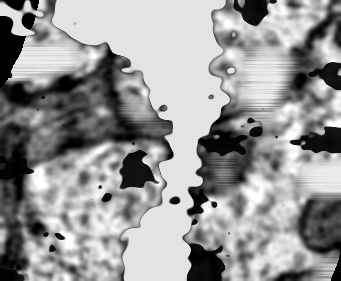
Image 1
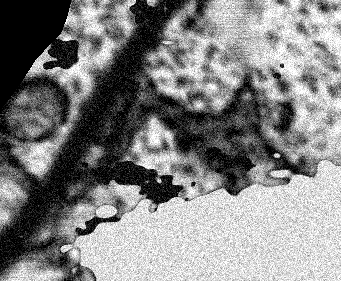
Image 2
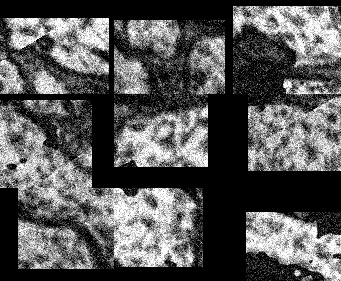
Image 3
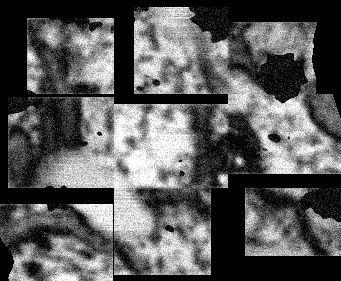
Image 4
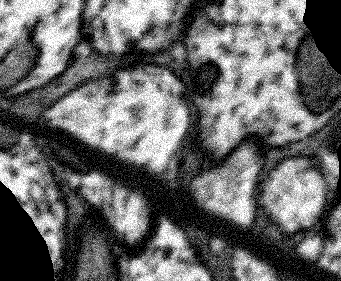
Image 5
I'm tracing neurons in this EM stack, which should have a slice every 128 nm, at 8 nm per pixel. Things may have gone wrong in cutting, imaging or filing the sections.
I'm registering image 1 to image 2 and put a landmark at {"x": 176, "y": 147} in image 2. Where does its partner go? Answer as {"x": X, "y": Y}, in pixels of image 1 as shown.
{"x": 142, "y": 128}

